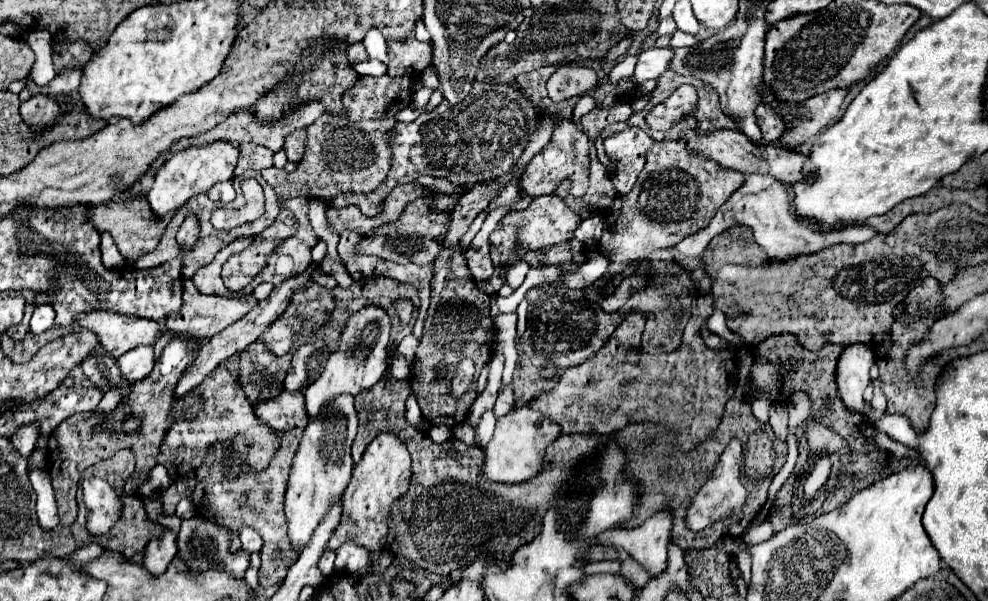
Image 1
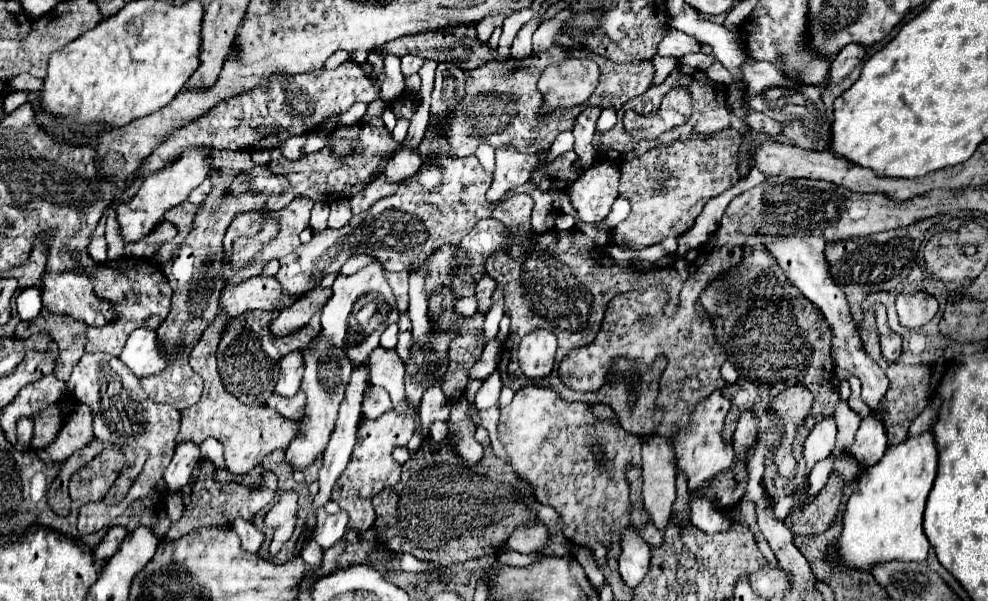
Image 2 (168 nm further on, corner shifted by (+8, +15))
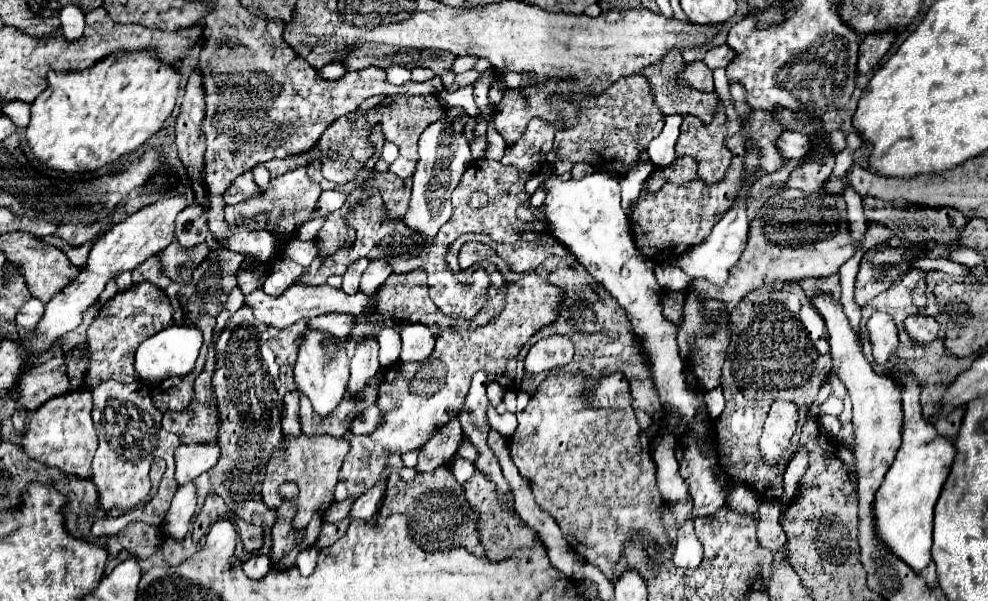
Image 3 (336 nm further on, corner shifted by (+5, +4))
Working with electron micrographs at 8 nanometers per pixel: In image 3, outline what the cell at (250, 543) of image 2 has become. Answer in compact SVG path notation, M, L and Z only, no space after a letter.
M261 554L251 556L251 558L243 564L243 572L245 572L251 580L261 580L269 570L271 570L269 558L267 558L267 556L261 556Z

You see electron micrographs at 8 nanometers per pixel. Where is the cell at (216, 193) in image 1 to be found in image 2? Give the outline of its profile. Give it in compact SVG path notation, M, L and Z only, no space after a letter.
M208 177L204 183L200 183L192 193L190 193L190 197L188 197L188 201L190 203L202 203L206 197L208 197L208 193L212 191L212 177Z

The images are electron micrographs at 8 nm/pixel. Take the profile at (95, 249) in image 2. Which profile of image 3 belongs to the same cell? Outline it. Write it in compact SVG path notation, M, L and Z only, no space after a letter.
M51 236L51 238L41 238L41 242L51 244L51 246L57 246L59 250L63 250L65 256L69 258L69 262L75 264L75 266L83 266L83 264L85 264L85 260L87 260L87 256L89 256L89 250L91 250L91 246L93 246L93 242L81 244L81 246L69 246L69 244L65 244L63 240L59 240L59 238L55 238L55 236Z

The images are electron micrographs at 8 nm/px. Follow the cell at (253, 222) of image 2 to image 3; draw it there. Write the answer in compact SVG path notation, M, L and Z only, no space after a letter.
M299 166L299 168L295 168L295 170L291 170L291 172L283 174L283 176L273 178L273 180L269 182L267 190L263 192L263 196L257 196L257 198L253 198L253 200L245 200L245 202L235 204L235 206L227 206L227 208L225 208L225 216L233 216L233 218L235 218L235 216L243 216L243 214L245 214L245 216L249 216L249 214L253 216L253 214L259 214L257 204L269 206L269 204L273 202L271 208L265 208L265 212L269 214L269 226L267 226L267 228L269 228L271 234L275 234L277 244L283 248L291 238L295 238L299 226L309 220L309 216L311 216L311 212L313 212L313 206L315 206L315 202L317 202L317 198L319 198L319 194L321 194L319 184L315 184L315 182L309 180L309 176L307 176L307 172L305 172L305 166Z

